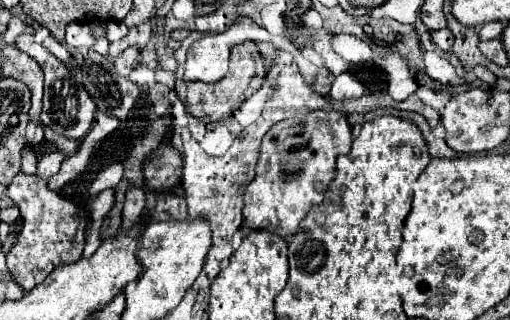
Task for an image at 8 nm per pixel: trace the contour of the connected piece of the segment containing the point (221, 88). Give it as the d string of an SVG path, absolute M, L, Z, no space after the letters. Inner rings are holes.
M247 40L241 44L235 44L235 48L231 48L231 60L229 60L229 72L223 80L219 80L217 84L205 84L205 82L191 82L187 84L187 112L203 122L219 122L225 120L227 116L231 116L231 112L241 106L241 102L247 96L247 90L251 86L251 82L259 76L263 78L263 56L257 50L257 44Z

